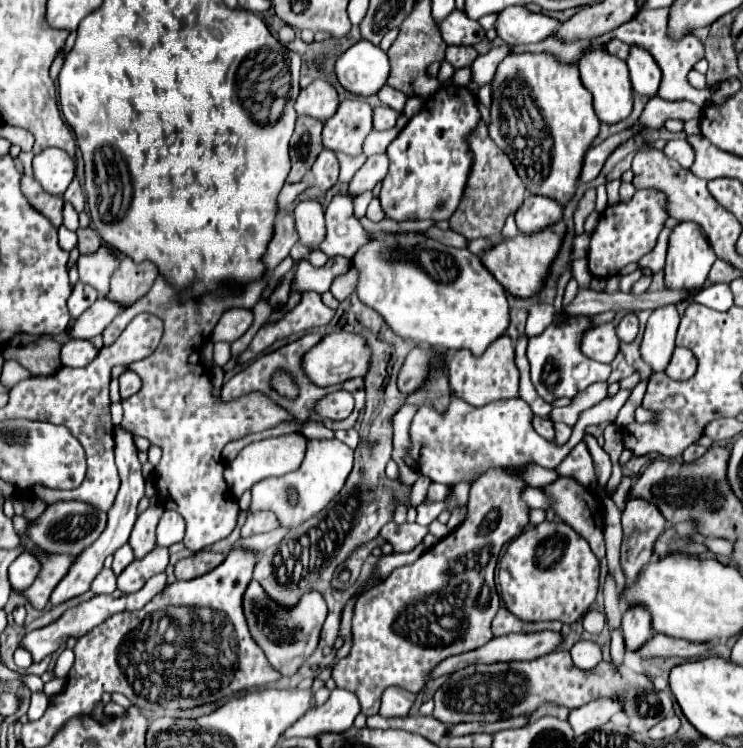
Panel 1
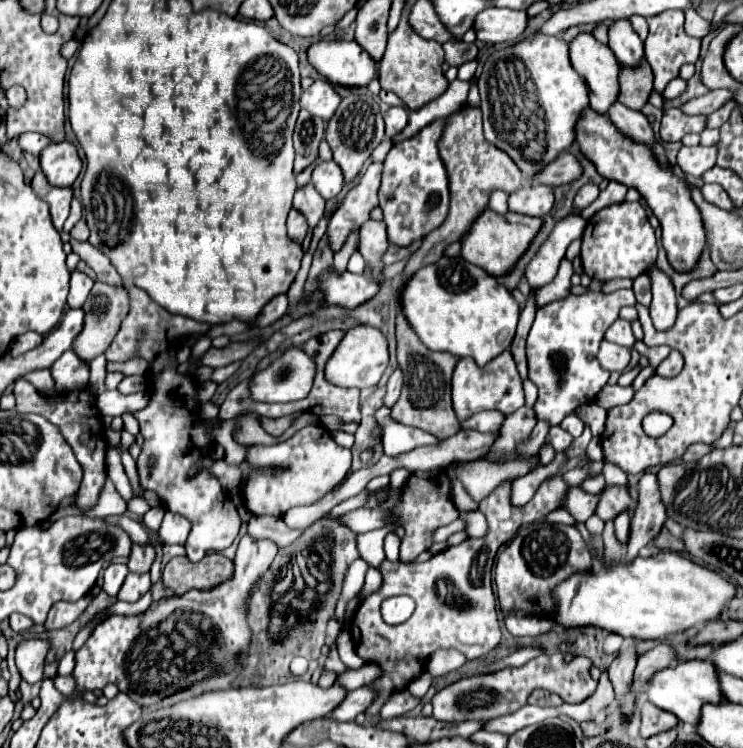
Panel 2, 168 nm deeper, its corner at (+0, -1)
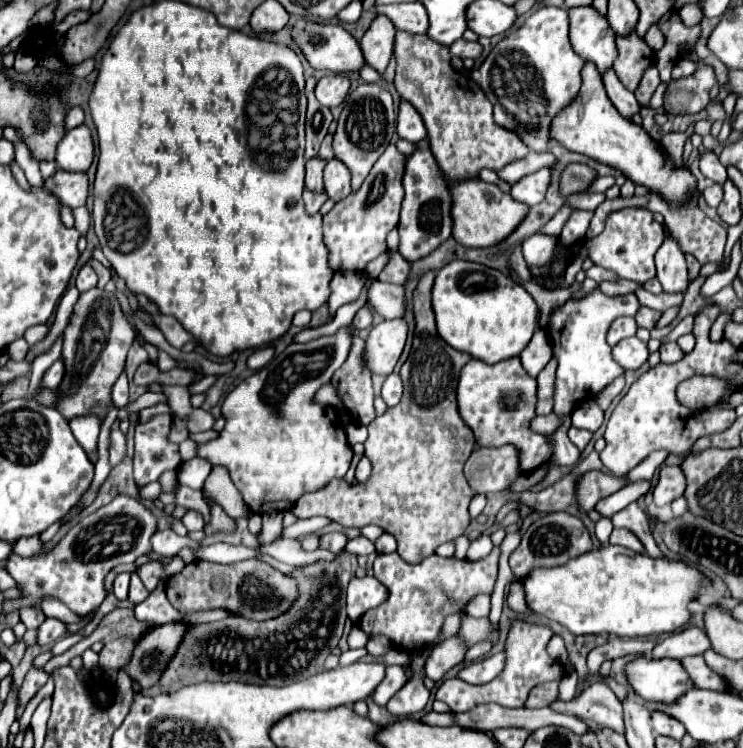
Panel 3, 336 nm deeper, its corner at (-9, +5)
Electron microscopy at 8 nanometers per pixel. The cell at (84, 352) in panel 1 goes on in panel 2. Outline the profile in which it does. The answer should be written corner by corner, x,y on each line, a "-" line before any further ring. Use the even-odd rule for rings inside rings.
72,350
62,354
52,366
50,366
56,390
60,394
72,392
72,390
84,390
88,384
88,364
82,362

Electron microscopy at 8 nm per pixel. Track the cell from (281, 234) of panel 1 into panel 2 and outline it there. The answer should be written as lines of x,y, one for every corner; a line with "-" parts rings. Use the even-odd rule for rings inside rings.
292,208
288,214
288,234
294,238
294,242
302,242
306,232
308,232
306,218
296,208

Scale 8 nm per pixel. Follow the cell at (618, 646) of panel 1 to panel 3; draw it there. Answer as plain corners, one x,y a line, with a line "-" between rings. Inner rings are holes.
601,682
591,684
583,694
575,696
569,702
555,700
549,704
549,708
561,714
577,716
585,722
595,722
599,726
607,726
617,732
623,732
621,702
615,696
615,692

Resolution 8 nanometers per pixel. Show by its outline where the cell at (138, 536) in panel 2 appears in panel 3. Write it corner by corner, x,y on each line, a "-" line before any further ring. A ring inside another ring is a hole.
157,530
155,536
151,536
151,546
153,546
153,552
159,556
173,556
179,550
189,548
191,540
177,536
173,530

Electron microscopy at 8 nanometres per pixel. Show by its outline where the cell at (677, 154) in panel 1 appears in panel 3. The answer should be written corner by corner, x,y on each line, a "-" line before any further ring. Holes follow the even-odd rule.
699,146
699,168
703,176
715,180
717,184
723,184
727,180
727,170
721,164
719,156
713,150
707,150
705,146

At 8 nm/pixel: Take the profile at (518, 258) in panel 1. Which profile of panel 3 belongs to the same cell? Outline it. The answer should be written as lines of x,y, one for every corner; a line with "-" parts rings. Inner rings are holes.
467,180
463,184
449,184
453,194
453,238
457,244
467,248
491,248
507,240
515,228
529,214
529,206
513,200
509,194
501,192
495,184
483,180

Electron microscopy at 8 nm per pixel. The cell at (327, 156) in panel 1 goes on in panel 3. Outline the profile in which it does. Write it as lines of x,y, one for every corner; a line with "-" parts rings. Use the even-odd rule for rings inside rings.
333,158
325,166
325,192
331,200
339,202
349,196
351,184
349,184
349,170
341,164
341,160

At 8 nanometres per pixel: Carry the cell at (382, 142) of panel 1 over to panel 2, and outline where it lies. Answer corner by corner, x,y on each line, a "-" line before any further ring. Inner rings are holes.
458,78
454,82
450,82
448,90
440,98
432,100
430,104
426,104
422,110
418,110
418,114
410,116
406,132
402,132
398,138
394,138
394,142
396,140
406,140
410,136
414,136
418,130
422,130
426,124
434,122
436,118
446,118
452,112
460,110
466,104
468,88
470,88
470,82
462,82

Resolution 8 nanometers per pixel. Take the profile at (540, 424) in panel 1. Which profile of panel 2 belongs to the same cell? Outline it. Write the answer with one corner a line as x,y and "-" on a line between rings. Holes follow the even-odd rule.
556,426
554,430
548,432
548,440
550,440
550,444
552,444
552,448
554,448
556,452
564,452
564,450
570,448
570,444
572,444
574,438
572,438
566,430
562,430
560,426

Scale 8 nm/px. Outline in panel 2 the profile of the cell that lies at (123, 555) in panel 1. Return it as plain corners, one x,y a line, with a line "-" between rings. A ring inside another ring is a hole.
116,562
110,564
104,570
104,584
102,584
104,592
108,596
116,596
120,586
122,586
122,582
124,582
124,578
126,578
126,574
128,574
128,568
124,564
116,564

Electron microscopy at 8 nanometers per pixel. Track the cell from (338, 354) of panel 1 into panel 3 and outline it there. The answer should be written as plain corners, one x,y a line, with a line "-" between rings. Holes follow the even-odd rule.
401,318
383,320
373,326
363,350
363,366
373,374
389,376
403,352
407,324

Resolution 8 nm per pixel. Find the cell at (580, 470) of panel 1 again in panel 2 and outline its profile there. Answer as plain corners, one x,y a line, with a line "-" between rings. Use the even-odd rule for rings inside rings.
594,476
590,480
586,480
582,486
580,486
584,492
588,494
600,494
604,488
606,488
606,482
604,482
604,476

